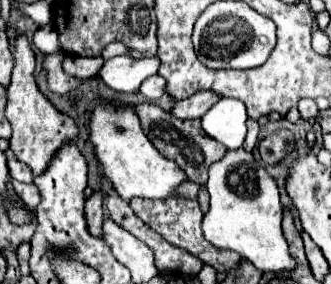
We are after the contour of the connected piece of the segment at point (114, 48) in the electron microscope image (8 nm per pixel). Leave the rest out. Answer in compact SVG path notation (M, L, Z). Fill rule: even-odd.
M114 40L114 42L110 42L110 44L104 48L102 58L108 60L108 58L112 58L112 56L126 56L126 54L128 54L128 48L126 48L122 42Z

